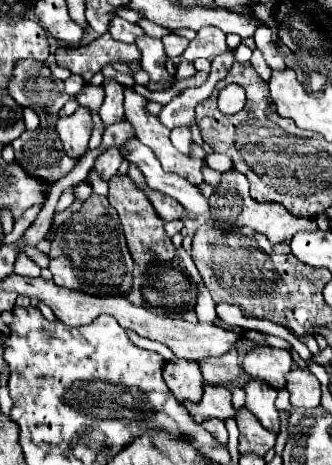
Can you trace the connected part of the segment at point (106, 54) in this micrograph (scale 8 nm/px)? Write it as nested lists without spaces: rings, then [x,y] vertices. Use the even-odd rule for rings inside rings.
[[[104,33],[86,47],[76,49],[60,47],[56,51],[56,61],[58,65],[68,67],[72,73],[80,75],[88,83],[96,73],[102,71],[104,65],[112,65],[116,61],[130,65],[132,61],[140,61],[140,51],[136,49],[136,45],[120,43],[110,37],[110,33]]]

